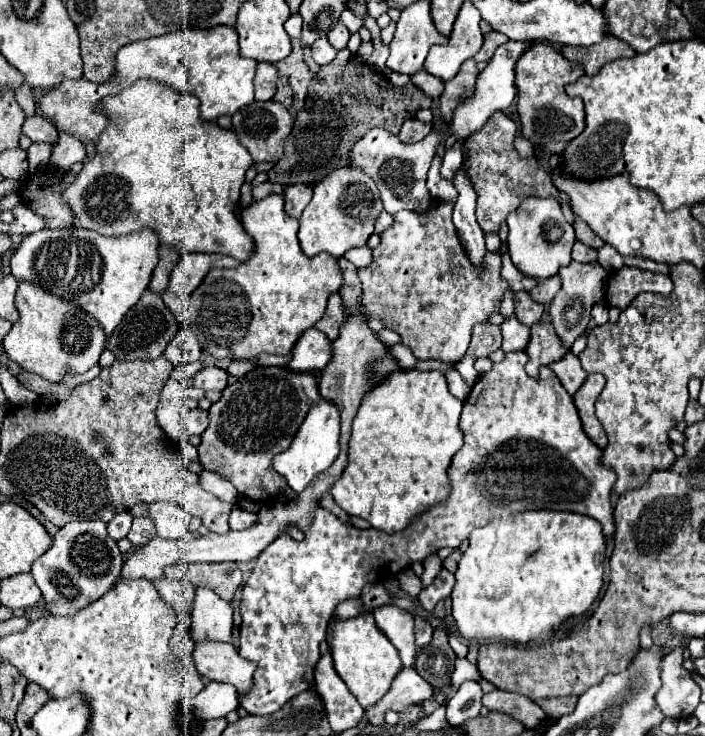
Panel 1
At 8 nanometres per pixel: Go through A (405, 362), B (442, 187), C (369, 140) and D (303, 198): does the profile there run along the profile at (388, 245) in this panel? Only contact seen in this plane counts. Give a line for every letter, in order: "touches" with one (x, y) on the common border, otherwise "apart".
A: touches (410, 350)
B: touches (445, 201)
C: touches (415, 210)
D: apart

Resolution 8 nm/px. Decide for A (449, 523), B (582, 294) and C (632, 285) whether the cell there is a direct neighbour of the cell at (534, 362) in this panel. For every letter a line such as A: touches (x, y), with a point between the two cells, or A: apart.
A: touches (525, 365)
B: touches (558, 337)
C: apart

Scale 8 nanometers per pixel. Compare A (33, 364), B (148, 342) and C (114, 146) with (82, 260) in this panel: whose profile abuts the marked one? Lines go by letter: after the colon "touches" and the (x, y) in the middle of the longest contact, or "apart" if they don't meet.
A: touches (68, 301)
B: touches (127, 312)
C: touches (122, 234)

